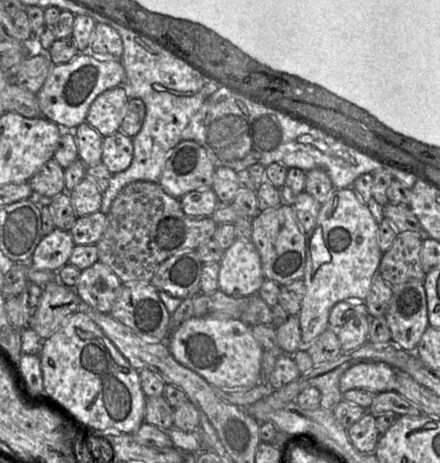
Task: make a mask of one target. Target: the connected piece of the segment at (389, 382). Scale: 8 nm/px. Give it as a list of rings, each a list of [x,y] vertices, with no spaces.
[[[362,362],[350,367],[341,377],[342,393],[365,389],[375,393],[396,391],[396,370],[381,362]]]

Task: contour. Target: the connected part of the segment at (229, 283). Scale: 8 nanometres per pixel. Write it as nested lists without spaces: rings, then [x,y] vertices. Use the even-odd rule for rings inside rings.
[[[235,240],[219,263],[218,290],[231,297],[258,294],[265,277],[260,254],[251,240]]]

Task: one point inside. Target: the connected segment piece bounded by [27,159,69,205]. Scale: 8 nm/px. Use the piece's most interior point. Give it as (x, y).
(48, 183)

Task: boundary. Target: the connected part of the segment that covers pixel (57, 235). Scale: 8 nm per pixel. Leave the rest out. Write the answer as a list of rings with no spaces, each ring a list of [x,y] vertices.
[[[55,228],[43,236],[31,257],[31,263],[38,270],[58,271],[69,262],[74,246],[69,231]]]

